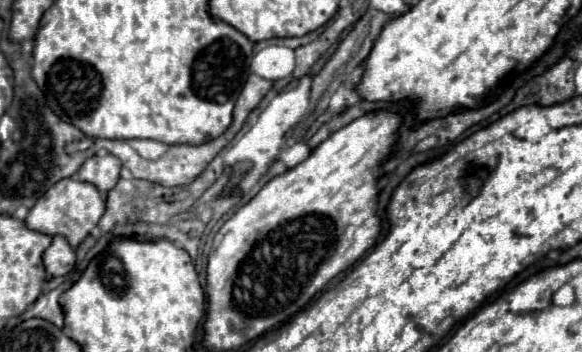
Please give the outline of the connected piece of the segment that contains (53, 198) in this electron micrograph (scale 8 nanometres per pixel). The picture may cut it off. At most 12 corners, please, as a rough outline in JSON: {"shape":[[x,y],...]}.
{"shape":[[61,179],[25,223],[77,247],[105,213],[95,185]]}

